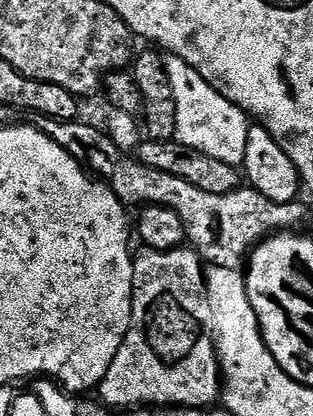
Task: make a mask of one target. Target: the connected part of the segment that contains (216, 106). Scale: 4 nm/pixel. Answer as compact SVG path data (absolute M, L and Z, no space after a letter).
M172 55L170 59L166 61L167 78L171 86L171 96L175 99L175 136L179 143L193 146L193 150L201 150L209 154L209 158L221 158L221 162L242 165L253 125L248 113L230 96L220 91L194 63L176 55Z

